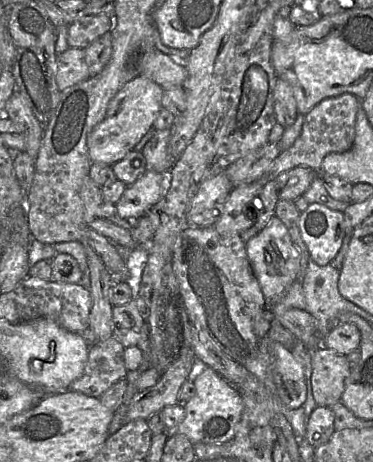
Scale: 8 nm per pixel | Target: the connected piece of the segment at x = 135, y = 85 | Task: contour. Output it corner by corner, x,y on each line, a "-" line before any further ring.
138,76
124,86
109,102
105,118
88,136
91,162
111,167
123,160
153,127
162,109
162,95
162,87
145,76

